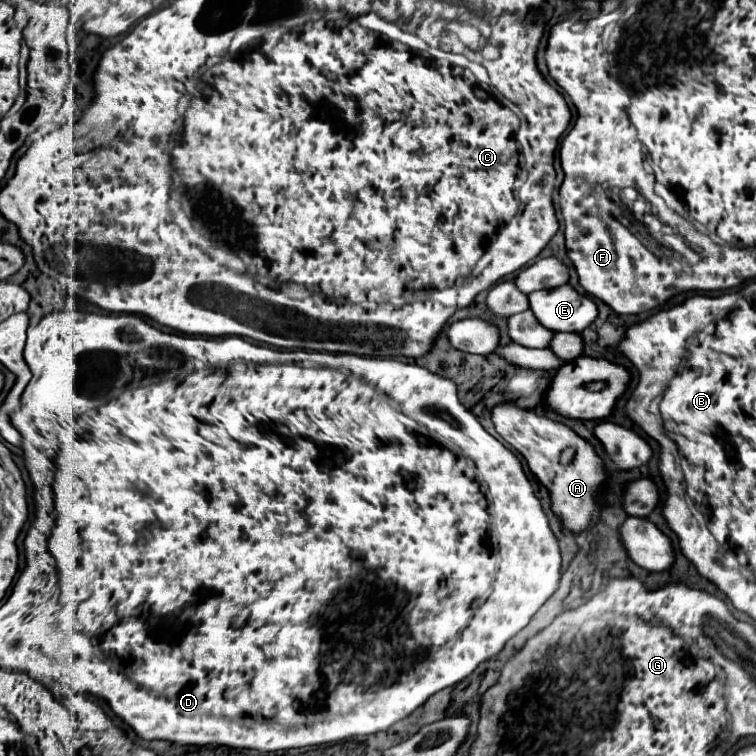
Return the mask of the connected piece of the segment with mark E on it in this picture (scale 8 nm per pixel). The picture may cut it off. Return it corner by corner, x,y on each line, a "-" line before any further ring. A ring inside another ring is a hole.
569,283
529,295
531,311
541,325
553,331
583,331
597,319
597,305
591,297
577,293

